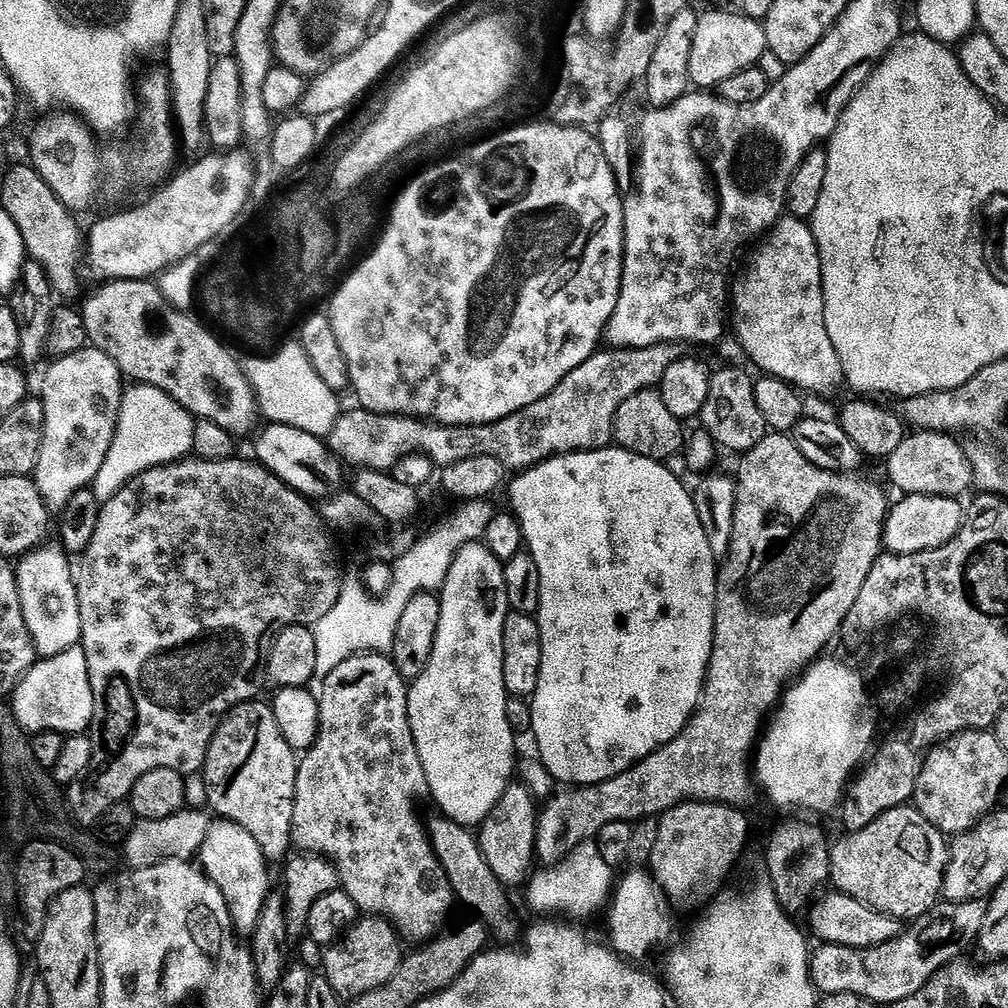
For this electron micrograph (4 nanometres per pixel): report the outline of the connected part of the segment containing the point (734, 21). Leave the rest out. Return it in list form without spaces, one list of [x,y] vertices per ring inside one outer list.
[[[735,10],[727,11],[700,16],[698,31],[694,33],[694,47],[690,49],[690,78],[697,89],[719,89],[720,84],[738,74],[738,70],[757,67],[768,52],[763,23],[741,16]]]

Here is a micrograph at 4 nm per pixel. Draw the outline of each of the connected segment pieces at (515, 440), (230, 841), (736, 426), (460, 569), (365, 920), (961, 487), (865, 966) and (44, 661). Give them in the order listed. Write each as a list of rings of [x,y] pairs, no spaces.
[[[659,344],[649,348],[611,348],[597,350],[578,370],[566,374],[566,378],[550,394],[525,409],[518,410],[497,424],[438,424],[427,418],[415,416],[393,416],[387,412],[367,412],[359,406],[353,412],[345,411],[336,420],[336,425],[326,438],[326,443],[335,456],[345,465],[354,464],[355,469],[373,468],[379,472],[391,472],[400,459],[407,456],[424,456],[437,469],[462,462],[462,458],[474,456],[494,456],[504,464],[505,469],[523,470],[541,464],[543,460],[553,460],[555,456],[565,456],[571,452],[593,452],[607,448],[613,443],[612,423],[618,406],[634,394],[657,387],[666,370],[676,361],[678,352],[671,344]]]
[[[223,818],[217,819],[211,825],[206,840],[200,848],[198,864],[222,890],[237,933],[253,932],[258,922],[258,914],[262,912],[265,899],[270,895],[268,888],[270,864],[265,860],[264,852],[258,846],[258,842],[254,842],[254,838],[250,838],[250,834],[242,830],[242,826]]]
[[[716,368],[712,373],[712,381],[710,382],[710,394],[706,394],[706,406],[702,406],[698,417],[699,423],[702,422],[703,431],[710,434],[710,438],[721,449],[724,448],[728,452],[737,452],[743,454],[754,450],[754,446],[758,446],[758,442],[762,442],[762,438],[769,435],[770,429],[766,418],[762,418],[762,410],[758,410],[758,401],[754,398],[754,386],[756,380],[748,377],[740,368]]]
[[[477,542],[474,544],[467,544],[462,546],[462,550],[456,552],[454,562],[450,566],[450,574],[446,574],[446,582],[444,583],[442,591],[439,593],[440,597],[440,621],[438,622],[438,634],[434,638],[434,650],[430,654],[430,662],[426,666],[426,670],[423,674],[417,678],[417,680],[411,681],[408,690],[408,717],[410,718],[410,730],[414,734],[414,742],[418,746],[418,758],[422,758],[422,770],[424,771],[424,782],[427,791],[432,791],[432,800],[437,804],[439,815],[445,816],[447,820],[452,820],[456,824],[461,824],[463,828],[469,830],[475,829],[477,826],[483,824],[484,820],[490,814],[490,810],[494,810],[494,806],[498,802],[498,798],[502,798],[502,794],[507,790],[509,784],[513,783],[514,776],[512,771],[517,771],[518,760],[516,764],[516,740],[518,740],[517,733],[513,732],[510,722],[506,722],[506,702],[509,700],[508,691],[506,690],[506,682],[504,681],[504,675],[502,674],[502,630],[506,626],[506,618],[509,614],[508,599],[506,598],[506,578],[504,577],[504,565],[501,560],[494,558],[494,554],[490,554],[490,550],[483,544],[483,542]]]
[[[368,914],[357,920],[335,944],[325,947],[322,974],[334,986],[341,1000],[356,1000],[370,990],[378,990],[398,970],[406,955],[406,948],[400,945],[402,936],[396,925],[380,914]]]
[[[913,431],[905,435],[902,446],[894,450],[886,461],[888,476],[901,493],[913,496],[926,494],[927,496],[963,497],[963,492],[973,487],[972,464],[959,440],[949,436],[946,432]]]
[[[983,899],[968,900],[965,904],[953,904],[941,902],[927,912],[925,916],[911,921],[901,931],[898,938],[886,942],[882,946],[873,948],[847,948],[846,946],[834,946],[826,944],[811,953],[812,983],[815,984],[817,993],[824,996],[834,994],[858,994],[862,998],[871,1000],[873,1005],[891,1006],[894,1002],[902,1002],[902,998],[910,998],[938,974],[947,964],[957,963],[960,956],[969,947],[975,945],[978,934],[982,930],[982,922],[986,918],[987,903]]]
[[[77,646],[70,650],[62,650],[62,654],[37,659],[31,670],[16,685],[16,691],[11,693],[11,700],[11,715],[25,733],[62,732],[65,737],[87,733],[92,727],[94,718],[94,690],[90,690],[90,670],[86,666],[86,654],[83,648]]]

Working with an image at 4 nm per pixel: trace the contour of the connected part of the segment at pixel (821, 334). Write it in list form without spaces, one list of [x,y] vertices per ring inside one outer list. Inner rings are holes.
[[[785,214],[777,224],[771,225],[767,230],[769,232],[759,241],[760,249],[753,254],[752,261],[744,268],[744,273],[741,276],[739,273],[731,285],[731,327],[736,327],[736,336],[740,339],[745,354],[761,368],[761,373],[777,376],[779,380],[785,380],[804,394],[813,392],[816,396],[832,396],[844,384],[844,371],[834,350],[834,342],[830,342],[830,334],[826,334],[822,262],[812,225],[808,220]]]

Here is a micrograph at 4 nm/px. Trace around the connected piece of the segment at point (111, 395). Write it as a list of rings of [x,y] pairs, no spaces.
[[[91,346],[51,362],[44,376],[46,426],[34,479],[49,506],[63,506],[75,492],[89,487],[102,470],[116,433],[125,385],[120,384],[122,373],[114,358]]]

